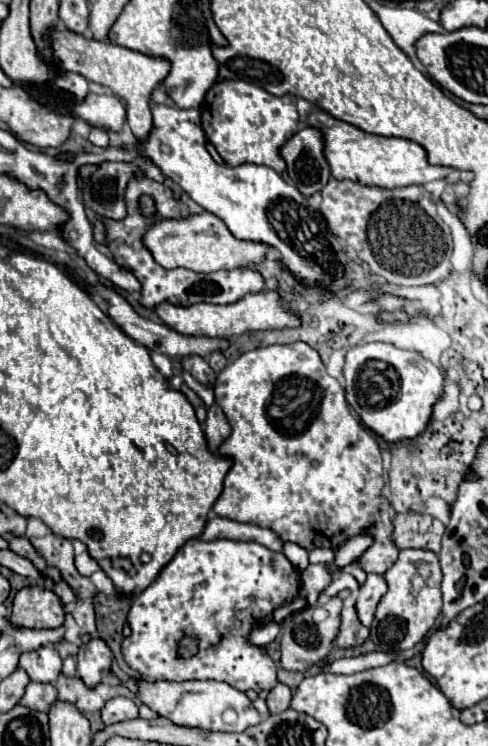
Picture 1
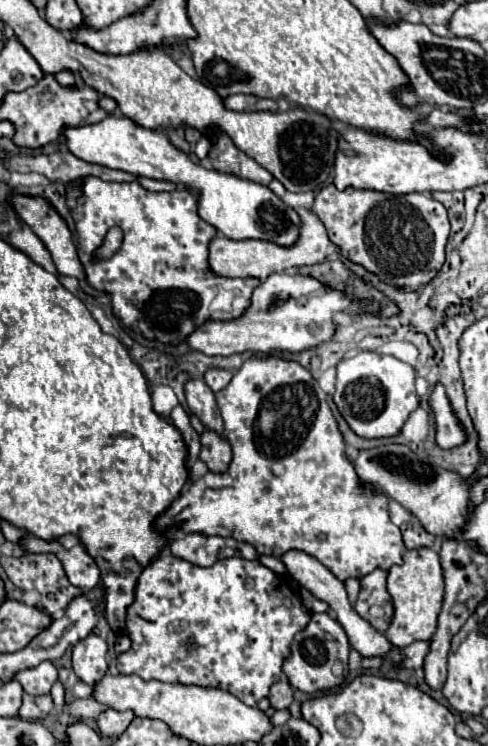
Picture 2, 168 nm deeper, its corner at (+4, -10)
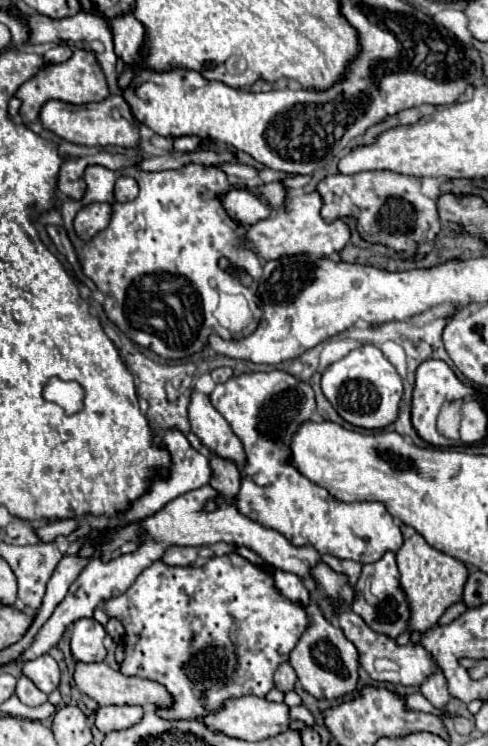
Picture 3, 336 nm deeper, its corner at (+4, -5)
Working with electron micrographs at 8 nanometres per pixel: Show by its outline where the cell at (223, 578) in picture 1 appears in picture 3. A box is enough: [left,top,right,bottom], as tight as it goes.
[105,553,309,719]

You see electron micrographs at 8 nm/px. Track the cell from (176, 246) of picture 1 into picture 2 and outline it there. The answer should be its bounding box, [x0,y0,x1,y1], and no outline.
[209,208,337,280]

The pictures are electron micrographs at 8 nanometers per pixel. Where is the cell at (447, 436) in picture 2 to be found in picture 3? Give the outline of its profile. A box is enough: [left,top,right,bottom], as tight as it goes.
[413,361,471,447]

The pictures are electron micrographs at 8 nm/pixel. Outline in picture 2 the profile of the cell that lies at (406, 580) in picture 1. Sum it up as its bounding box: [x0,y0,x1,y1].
[385,548,445,646]

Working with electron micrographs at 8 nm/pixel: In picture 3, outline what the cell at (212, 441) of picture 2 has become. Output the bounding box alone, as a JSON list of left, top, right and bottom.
[209,451,241,499]

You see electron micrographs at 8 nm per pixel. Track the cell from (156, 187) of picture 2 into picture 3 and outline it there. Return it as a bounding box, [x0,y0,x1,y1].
[217,163,257,183]

